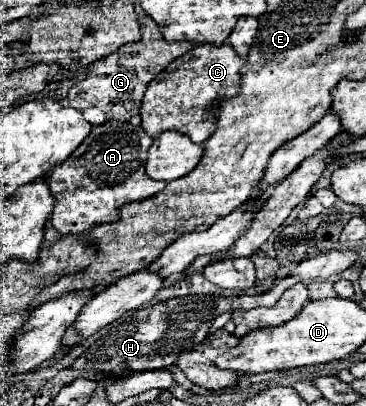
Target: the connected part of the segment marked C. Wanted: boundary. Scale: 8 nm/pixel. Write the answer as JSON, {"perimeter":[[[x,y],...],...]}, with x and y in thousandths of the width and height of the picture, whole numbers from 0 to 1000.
{"perimeter":[[[546,108],[475,148],[454,172],[454,197],[432,197],[426,187],[393,232],[383,286],[399,330],[432,340],[443,325],[475,320],[514,335],[536,355],[557,355],[590,320],[596,251],[650,232],[661,197],[656,167],[667,158],[672,153],[639,128],[628,108]]]}

